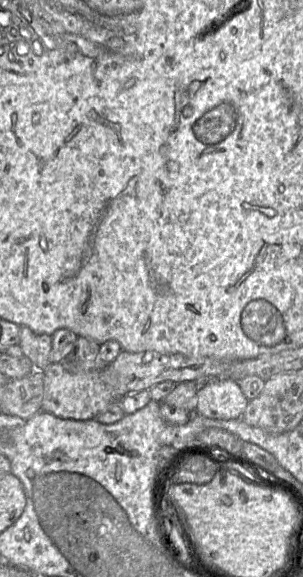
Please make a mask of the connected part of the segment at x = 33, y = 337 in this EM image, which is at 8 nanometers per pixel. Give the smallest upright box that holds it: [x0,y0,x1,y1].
[20,326,52,371]

